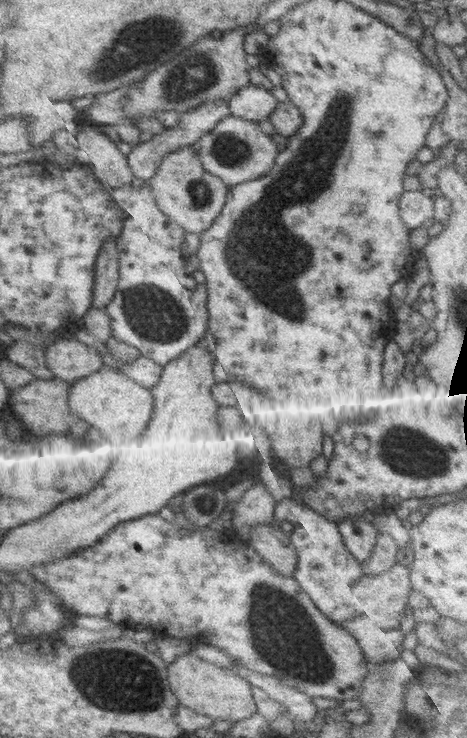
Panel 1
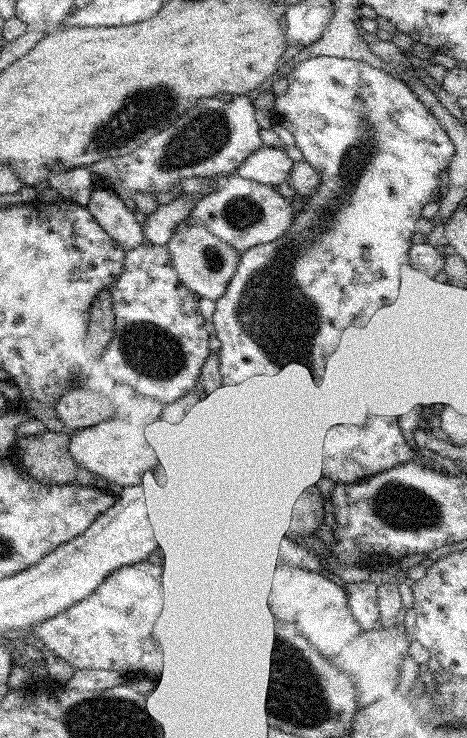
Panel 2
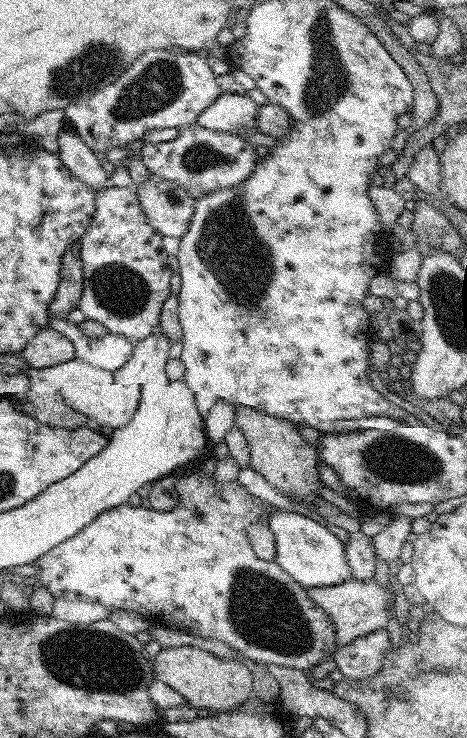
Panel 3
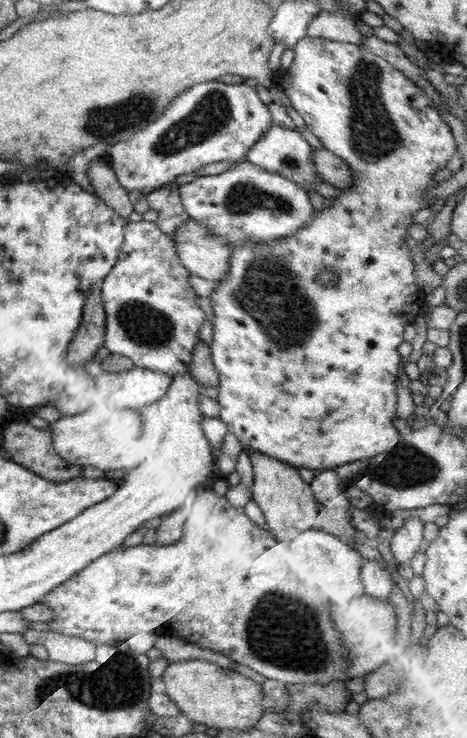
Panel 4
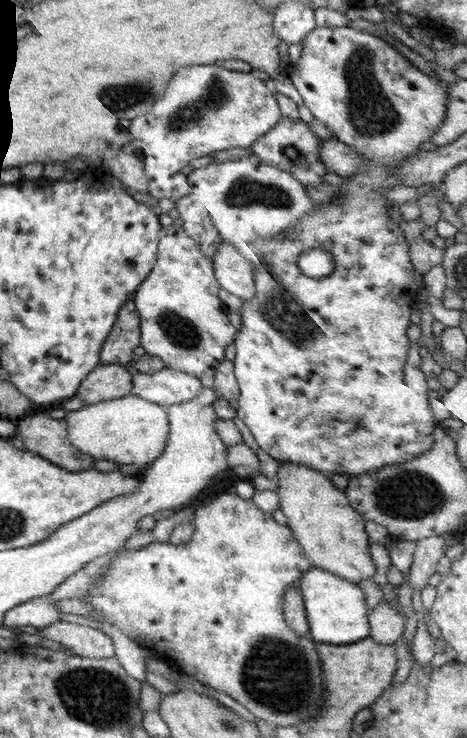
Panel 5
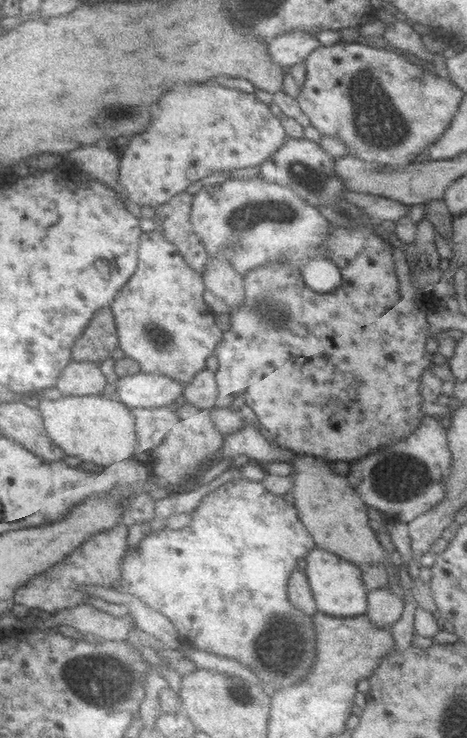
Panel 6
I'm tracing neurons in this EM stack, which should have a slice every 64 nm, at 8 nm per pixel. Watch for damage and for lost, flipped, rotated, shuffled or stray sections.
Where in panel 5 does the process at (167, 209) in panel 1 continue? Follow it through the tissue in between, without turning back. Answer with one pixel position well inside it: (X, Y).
(233, 270)

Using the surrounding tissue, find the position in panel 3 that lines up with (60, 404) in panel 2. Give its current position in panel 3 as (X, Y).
(25, 345)

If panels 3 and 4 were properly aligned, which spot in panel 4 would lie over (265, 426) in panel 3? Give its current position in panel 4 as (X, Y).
(271, 465)

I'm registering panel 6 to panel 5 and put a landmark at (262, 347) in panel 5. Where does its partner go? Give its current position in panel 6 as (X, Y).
(245, 344)

